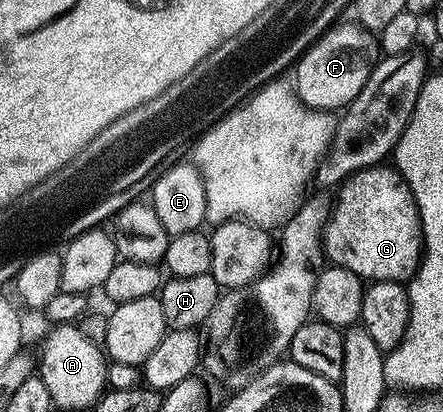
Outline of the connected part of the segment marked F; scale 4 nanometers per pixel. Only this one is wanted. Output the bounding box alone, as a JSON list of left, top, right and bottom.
[296,22,379,110]

